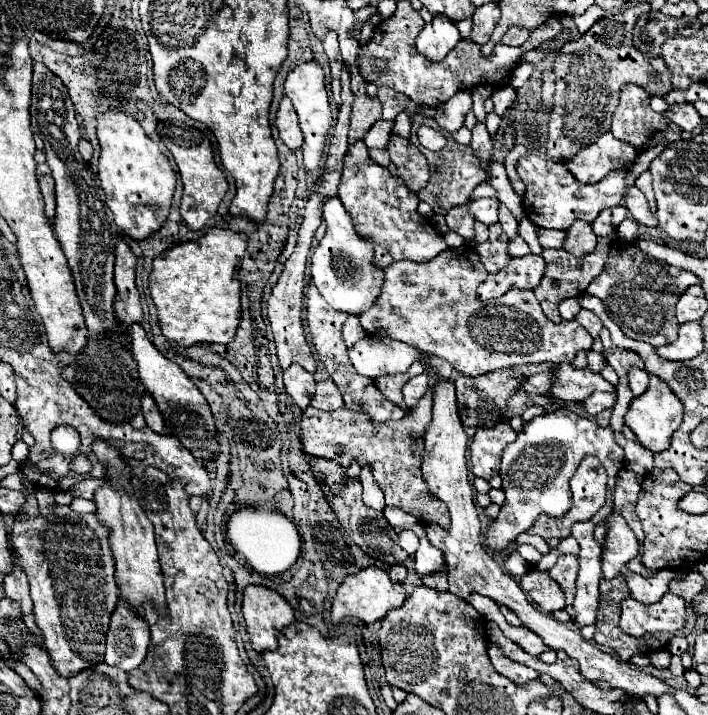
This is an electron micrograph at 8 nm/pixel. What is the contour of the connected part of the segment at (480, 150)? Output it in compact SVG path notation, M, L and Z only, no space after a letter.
M476 124L474 130L472 130L472 142L470 142L470 148L474 150L476 158L480 160L480 166L488 172L488 164L492 160L492 152L494 152L494 146L492 146L492 138L486 130L486 124Z

